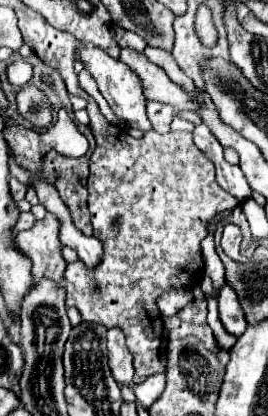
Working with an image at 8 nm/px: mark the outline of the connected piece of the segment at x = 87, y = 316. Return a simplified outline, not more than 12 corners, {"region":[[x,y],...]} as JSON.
{"region":[[89,100],[97,268],[67,306],[165,372],[157,296],[237,200],[191,132],[133,138]]}

